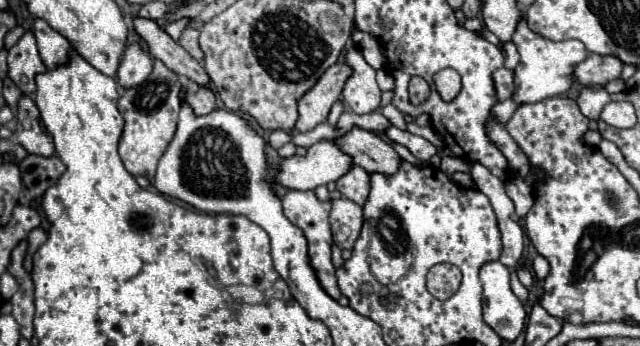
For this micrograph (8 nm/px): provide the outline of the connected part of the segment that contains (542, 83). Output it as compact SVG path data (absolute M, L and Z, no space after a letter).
M522 20L512 36L512 42L516 44L520 52L520 64L514 70L514 82L516 90L512 94L512 100L516 104L526 104L526 102L540 102L552 96L560 96L568 92L568 88L574 82L572 66L582 62L588 56L588 50L580 40L564 40L564 42L552 42L548 38L542 38L540 34L534 34L526 22Z

